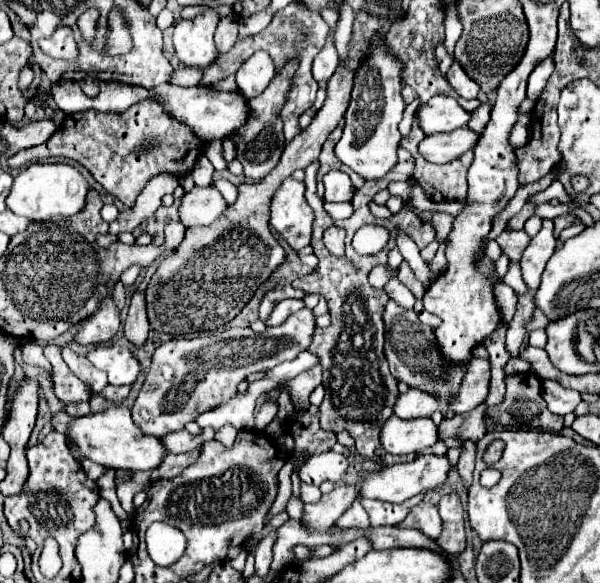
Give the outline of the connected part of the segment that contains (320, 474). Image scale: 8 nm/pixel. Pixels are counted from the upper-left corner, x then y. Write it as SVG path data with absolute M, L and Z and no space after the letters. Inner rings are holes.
M324 452L324 454L316 454L312 456L300 470L298 470L298 478L306 484L316 484L320 486L324 480L332 480L332 482L340 482L340 478L346 474L348 470L348 458L344 454L336 454L336 452Z

